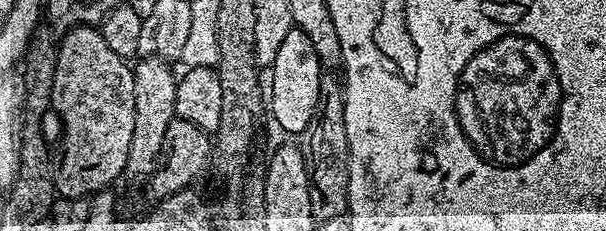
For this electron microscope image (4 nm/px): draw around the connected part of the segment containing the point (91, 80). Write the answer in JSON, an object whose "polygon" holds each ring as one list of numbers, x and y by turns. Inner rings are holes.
{"polygon":[[93,24,73,26,64,31,57,42,57,63,55,64,55,76,53,77,53,104,52,113,61,117,61,151,56,151,55,165,53,166,53,185,56,193,62,198,84,198,92,196,99,190,112,187,117,177,125,174,127,164,127,152,131,152,131,131,135,126,135,80,133,79,133,66,126,59,115,56,111,48,107,48,107,40,103,40,100,29]]}

